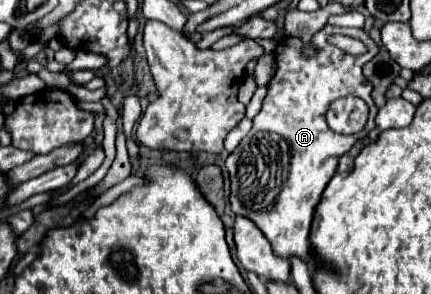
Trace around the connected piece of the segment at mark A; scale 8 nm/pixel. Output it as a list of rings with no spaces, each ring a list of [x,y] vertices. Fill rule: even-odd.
[[[330,24],[316,32],[310,44],[318,50],[314,56],[304,56],[304,44],[296,38],[284,38],[278,42],[274,52],[276,74],[268,82],[268,94],[262,110],[254,118],[252,130],[228,156],[226,168],[232,180],[232,212],[236,216],[248,216],[248,220],[252,220],[268,238],[276,256],[286,260],[296,256],[316,270],[318,262],[310,246],[310,216],[314,216],[326,184],[336,174],[340,156],[346,154],[356,140],[364,138],[372,128],[376,128],[374,118],[378,108],[370,98],[372,84],[362,74],[362,66],[378,54],[378,46],[364,30]],[[332,34],[358,38],[366,44],[366,54],[352,56],[342,52],[328,42],[328,36]],[[348,94],[360,96],[370,104],[370,118],[364,130],[358,132],[360,136],[336,134],[330,130],[324,118],[328,104]]]

